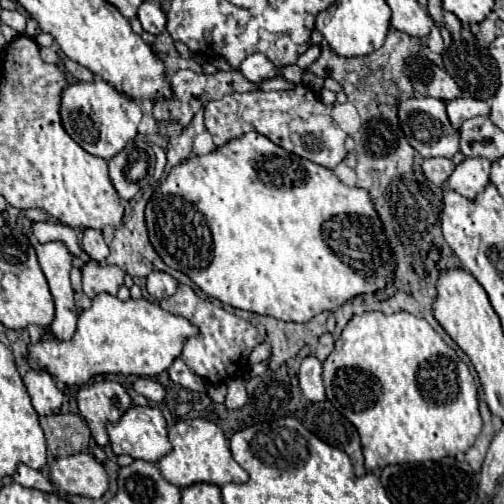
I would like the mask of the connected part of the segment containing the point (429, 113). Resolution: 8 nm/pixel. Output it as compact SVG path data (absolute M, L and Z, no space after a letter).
M433 97L407 99L399 105L399 121L407 141L423 159L429 159L429 157L453 159L453 155L459 151L459 131L451 125L443 101L435 101Z

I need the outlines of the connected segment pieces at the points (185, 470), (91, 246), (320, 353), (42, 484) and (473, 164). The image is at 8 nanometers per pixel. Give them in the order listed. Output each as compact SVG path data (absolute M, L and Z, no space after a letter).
M179 419L169 429L169 441L173 445L171 453L163 455L157 461L161 475L177 487L189 487L193 483L213 483L213 485L227 485L227 483L245 483L249 479L247 471L241 469L229 451L229 441L225 439L223 431L207 421L207 419Z
M85 229L83 239L81 239L81 247L91 259L95 259L99 263L105 263L107 255L109 255L109 247L103 241L101 231L97 231L97 229Z
M331 333L321 335L321 337L319 337L319 341L317 341L315 357L317 357L319 361L325 361L325 359L327 359L327 355L333 351L333 343L335 343L335 339L333 339L333 335L331 335Z
M25 463L17 465L17 469L13 473L13 481L17 481L23 487L33 487L33 489L39 489L39 491L47 491L47 493L53 491L53 485L49 483L49 479L41 471L31 469Z
M481 157L465 159L461 165L455 167L447 185L453 191L467 197L469 201L473 201L489 185L489 175L491 175L491 163L487 159Z

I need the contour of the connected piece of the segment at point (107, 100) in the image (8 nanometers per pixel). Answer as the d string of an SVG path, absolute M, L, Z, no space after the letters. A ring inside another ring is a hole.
M71 83L63 91L61 99L61 121L65 131L91 155L111 159L115 157L131 139L137 137L137 127L141 123L141 107L135 99L115 91L109 83Z

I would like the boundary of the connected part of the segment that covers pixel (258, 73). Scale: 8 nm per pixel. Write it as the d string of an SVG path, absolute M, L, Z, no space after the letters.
M261 53L249 55L249 57L239 65L239 71L241 71L243 77L249 79L251 83L261 83L263 79L279 77L279 69L277 69L271 61L267 61L267 57L263 57Z

